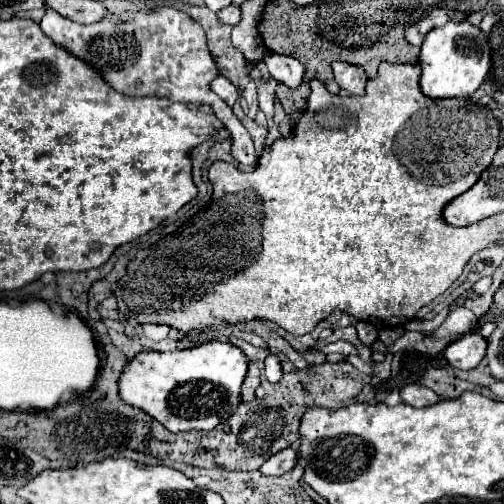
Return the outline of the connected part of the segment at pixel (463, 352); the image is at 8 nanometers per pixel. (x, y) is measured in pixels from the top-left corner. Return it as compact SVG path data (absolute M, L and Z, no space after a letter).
M468 333L458 341L450 343L444 351L444 357L452 367L462 371L472 371L482 363L484 351L486 351L486 341L478 333Z

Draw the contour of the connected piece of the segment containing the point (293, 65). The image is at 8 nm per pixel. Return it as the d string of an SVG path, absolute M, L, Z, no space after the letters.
M268 53L264 57L264 63L274 79L288 87L298 87L304 81L306 67L294 59L292 55L278 55L278 53Z

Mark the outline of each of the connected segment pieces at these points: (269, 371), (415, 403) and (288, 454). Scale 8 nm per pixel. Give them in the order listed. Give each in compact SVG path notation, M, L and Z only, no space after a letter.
M270 353L266 357L266 371L264 371L264 375L266 375L266 379L270 383L278 383L282 379L282 375L284 375L282 373L282 365L280 365L280 359L274 353Z
M406 385L400 389L400 397L412 407L428 407L438 401L438 395L424 385Z
M292 445L292 447L286 447L284 451L278 451L276 455L272 455L272 457L268 459L268 463L264 463L264 465L260 467L260 471L262 471L264 475L278 477L278 475L282 475L282 473L286 473L286 471L292 471L296 465L298 465L298 451L296 451L296 447Z

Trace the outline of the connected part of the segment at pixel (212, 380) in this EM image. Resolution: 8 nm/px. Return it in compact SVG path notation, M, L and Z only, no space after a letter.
M210 341L186 351L138 353L120 377L120 399L146 411L168 431L212 431L240 407L240 387L248 375L246 353L232 345Z

